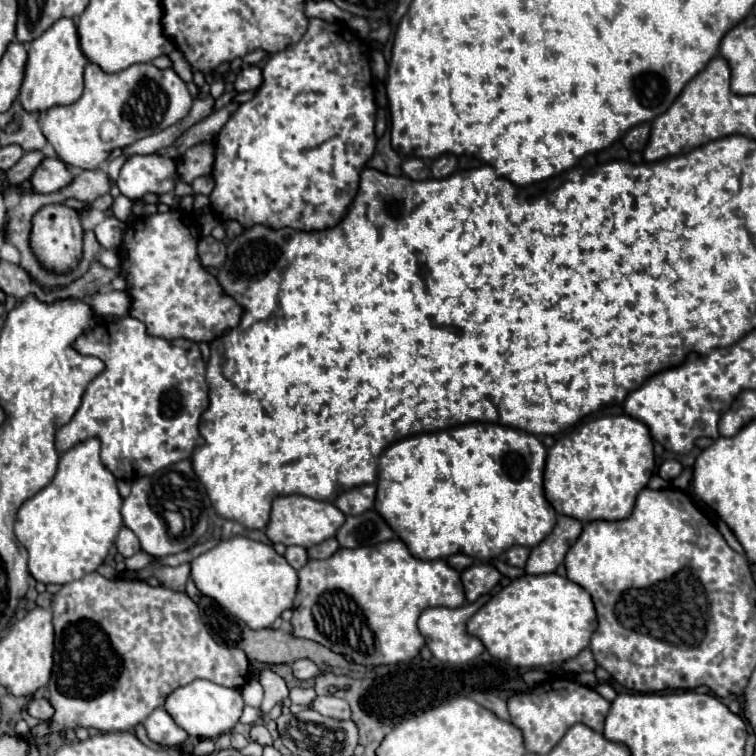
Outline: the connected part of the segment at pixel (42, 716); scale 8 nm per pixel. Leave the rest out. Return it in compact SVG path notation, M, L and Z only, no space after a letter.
M41 698L41 700L31 700L29 702L29 706L27 706L27 712L33 716L33 718L39 718L39 720L47 720L51 714L53 714L53 708L51 708L51 704L45 700L45 698Z

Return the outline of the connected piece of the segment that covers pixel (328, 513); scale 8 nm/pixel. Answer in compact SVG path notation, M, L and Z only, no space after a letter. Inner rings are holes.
M289 494L289 496L277 496L271 504L271 514L269 514L269 522L265 526L265 534L271 542L281 542L285 546L303 546L309 548L313 544L319 544L327 538L333 536L333 532L345 522L345 516L341 510L337 510L331 502L325 500L313 500L307 496L297 496L297 494Z

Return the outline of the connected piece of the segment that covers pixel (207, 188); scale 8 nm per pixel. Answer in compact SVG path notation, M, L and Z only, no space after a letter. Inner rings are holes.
M201 176L201 178L197 178L197 180L191 184L191 188L193 188L193 194L209 196L211 190L213 190L213 178L211 178L211 176Z

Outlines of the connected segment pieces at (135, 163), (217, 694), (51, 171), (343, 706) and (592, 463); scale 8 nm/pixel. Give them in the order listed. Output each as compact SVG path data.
M157 154L131 156L117 178L117 188L127 198L141 198L149 192L165 194L175 188L175 160Z
M193 680L177 690L173 690L163 706L171 718L181 726L189 736L197 738L217 738L223 732L229 732L243 712L243 698L239 690L225 688L219 684L213 684L209 680Z
M45 158L31 176L31 190L33 192L55 192L61 190L71 180L71 170L65 162L57 158Z
M317 696L307 704L307 708L313 708L313 710L317 710L325 716L333 716L333 718L349 718L351 716L349 704L335 696Z
M629 416L595 418L575 426L569 436L549 448L543 490L557 514L581 522L623 520L631 514L635 498L647 486L653 468L653 440L643 422Z

